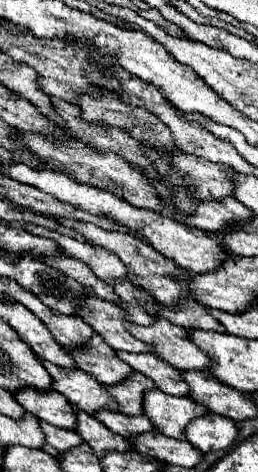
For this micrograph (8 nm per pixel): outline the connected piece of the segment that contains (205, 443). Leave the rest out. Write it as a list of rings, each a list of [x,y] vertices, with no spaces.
[[[206,414],[198,420],[192,420],[192,424],[188,424],[186,438],[192,446],[200,448],[206,454],[210,450],[230,448],[238,438],[238,428],[236,422],[226,416]]]

